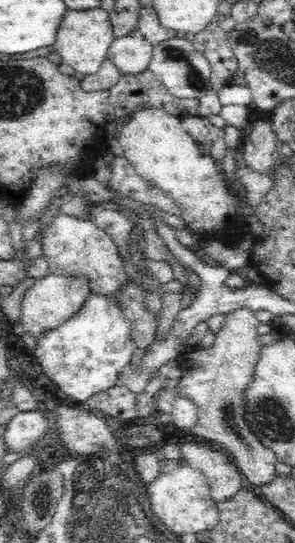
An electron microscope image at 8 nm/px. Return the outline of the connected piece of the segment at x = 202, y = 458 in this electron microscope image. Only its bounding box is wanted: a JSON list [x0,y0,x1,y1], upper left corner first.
[175,441,244,502]

